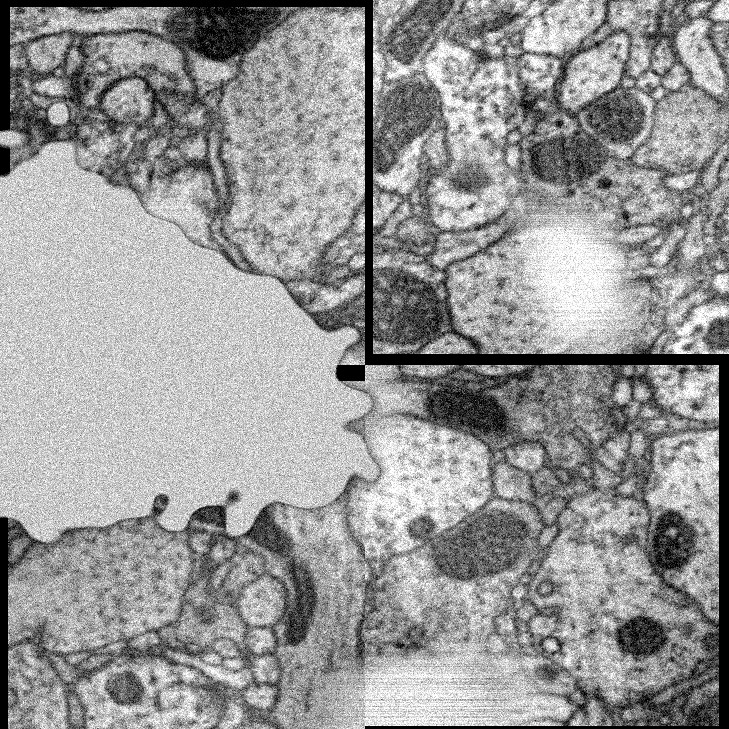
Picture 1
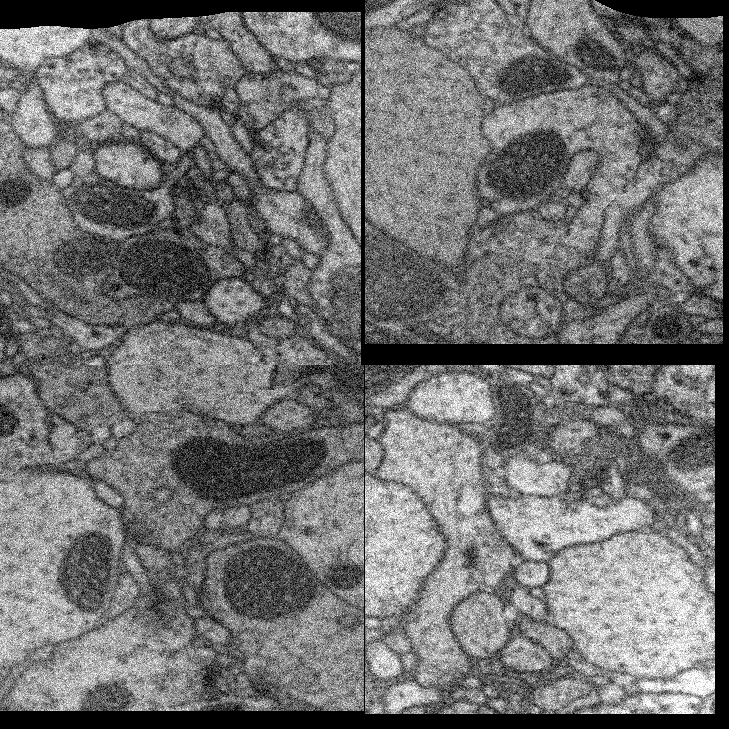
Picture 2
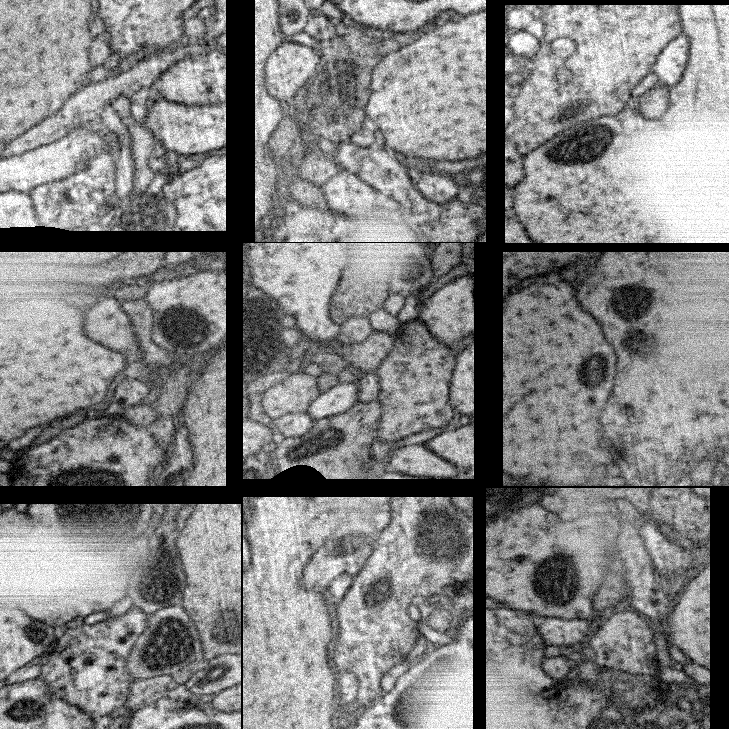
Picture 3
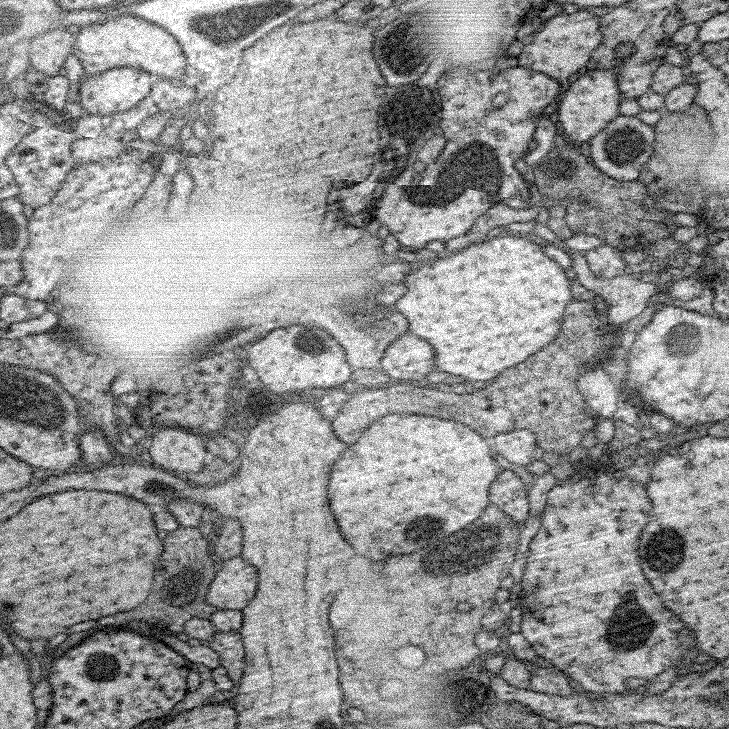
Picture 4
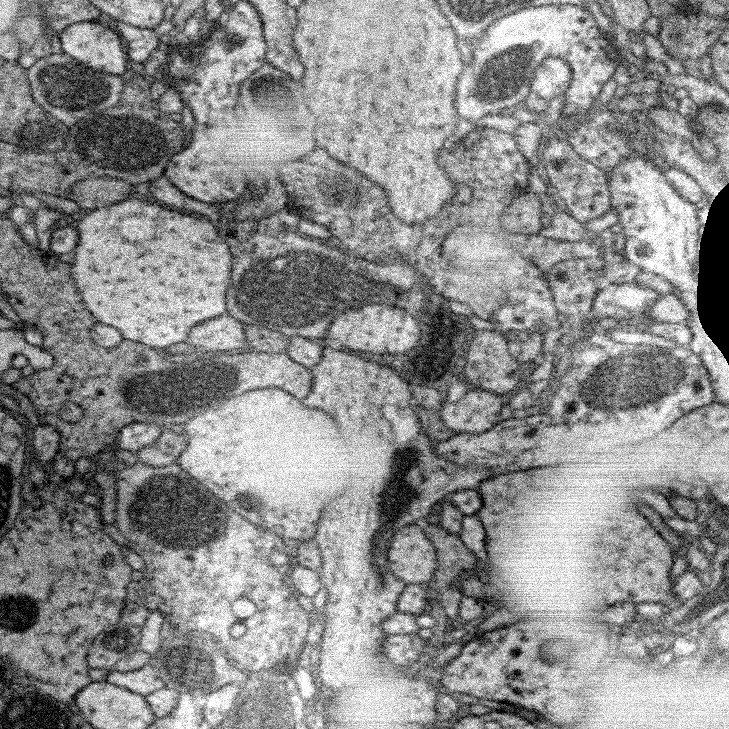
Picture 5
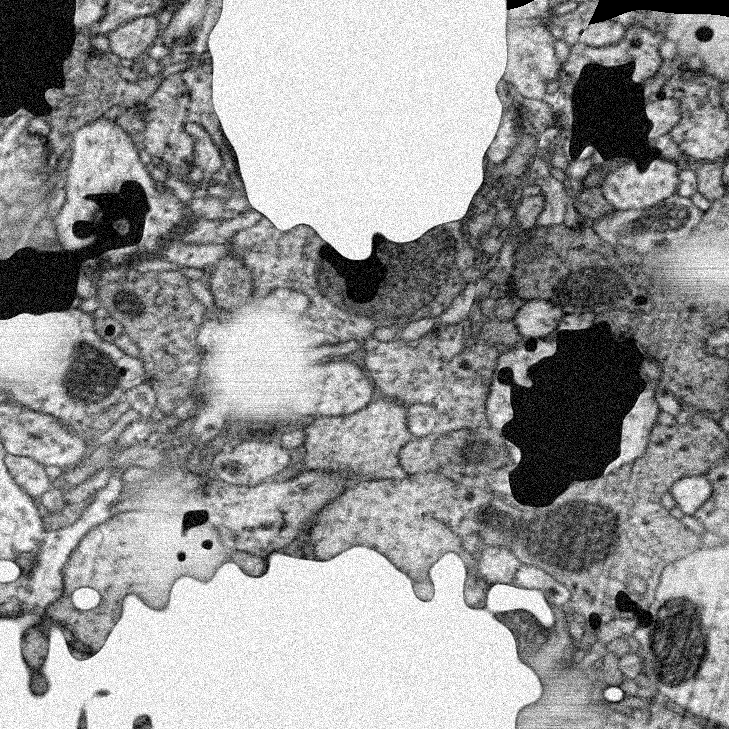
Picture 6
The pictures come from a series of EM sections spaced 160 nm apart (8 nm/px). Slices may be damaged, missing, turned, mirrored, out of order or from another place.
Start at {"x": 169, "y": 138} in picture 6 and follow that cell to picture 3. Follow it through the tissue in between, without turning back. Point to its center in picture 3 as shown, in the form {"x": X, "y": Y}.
{"x": 187, "y": 129}

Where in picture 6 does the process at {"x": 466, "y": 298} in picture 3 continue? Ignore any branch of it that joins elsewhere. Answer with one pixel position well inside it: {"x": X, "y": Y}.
{"x": 646, "y": 181}

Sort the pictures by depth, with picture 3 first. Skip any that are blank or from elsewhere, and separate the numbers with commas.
3, 4, 1, 5, 2, 6

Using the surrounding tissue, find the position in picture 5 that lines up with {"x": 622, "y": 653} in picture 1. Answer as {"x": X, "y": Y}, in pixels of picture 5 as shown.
{"x": 40, "y": 623}

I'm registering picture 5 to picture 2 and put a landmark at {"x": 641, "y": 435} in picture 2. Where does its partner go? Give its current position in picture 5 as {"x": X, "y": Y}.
{"x": 565, "y": 365}

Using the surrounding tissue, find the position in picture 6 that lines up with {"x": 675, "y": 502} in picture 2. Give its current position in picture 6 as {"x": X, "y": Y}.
{"x": 98, "y": 481}

